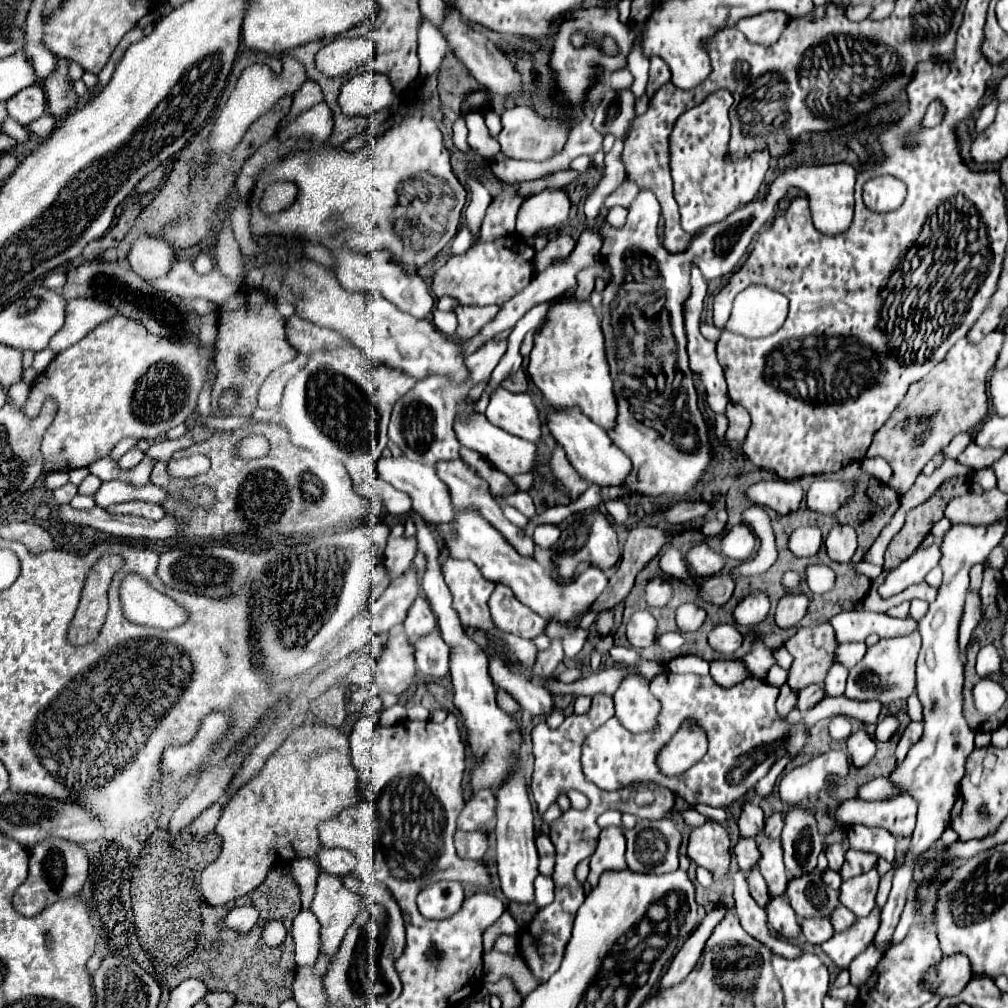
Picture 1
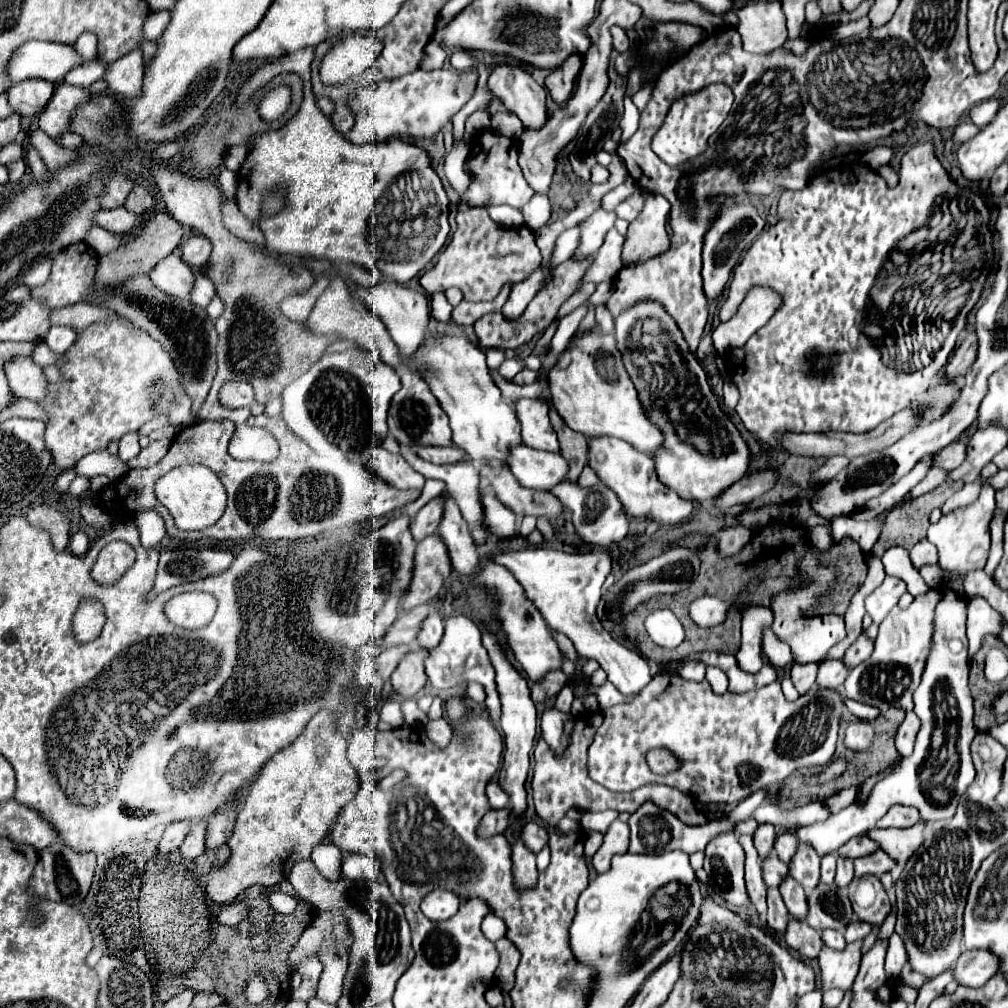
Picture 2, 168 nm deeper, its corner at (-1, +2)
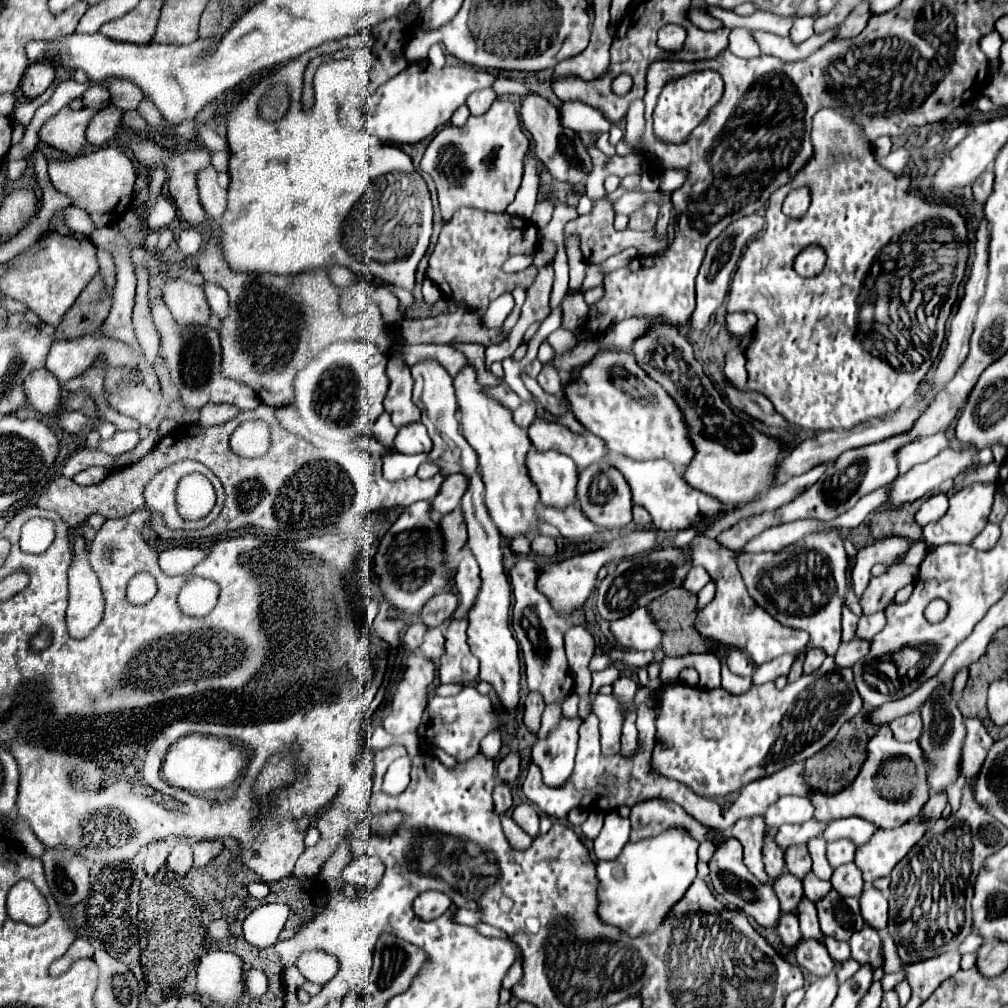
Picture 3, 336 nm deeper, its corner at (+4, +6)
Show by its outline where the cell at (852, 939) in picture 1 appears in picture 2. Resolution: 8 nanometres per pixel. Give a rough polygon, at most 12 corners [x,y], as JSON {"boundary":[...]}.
{"boundary":[[861,943],[819,953],[821,991],[847,991],[859,971]]}

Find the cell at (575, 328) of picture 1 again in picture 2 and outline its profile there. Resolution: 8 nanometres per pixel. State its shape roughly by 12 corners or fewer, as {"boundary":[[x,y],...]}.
{"boundary":[[613,335],[573,337],[547,373],[553,407],[587,437],[647,455],[647,419]]}

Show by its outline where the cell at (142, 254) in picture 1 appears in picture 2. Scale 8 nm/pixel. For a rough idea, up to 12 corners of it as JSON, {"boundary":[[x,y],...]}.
{"boundary":[[165,257],[151,281],[173,299],[191,299],[195,275],[181,257]]}

